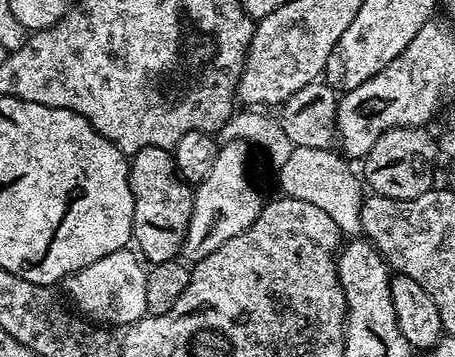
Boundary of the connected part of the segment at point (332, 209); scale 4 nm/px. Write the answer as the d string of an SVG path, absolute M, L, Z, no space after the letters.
M294 147L289 159L278 167L281 192L289 197L309 202L330 215L342 233L355 236L361 232L361 201L363 186L360 179L351 172L348 161L330 149L315 147Z

